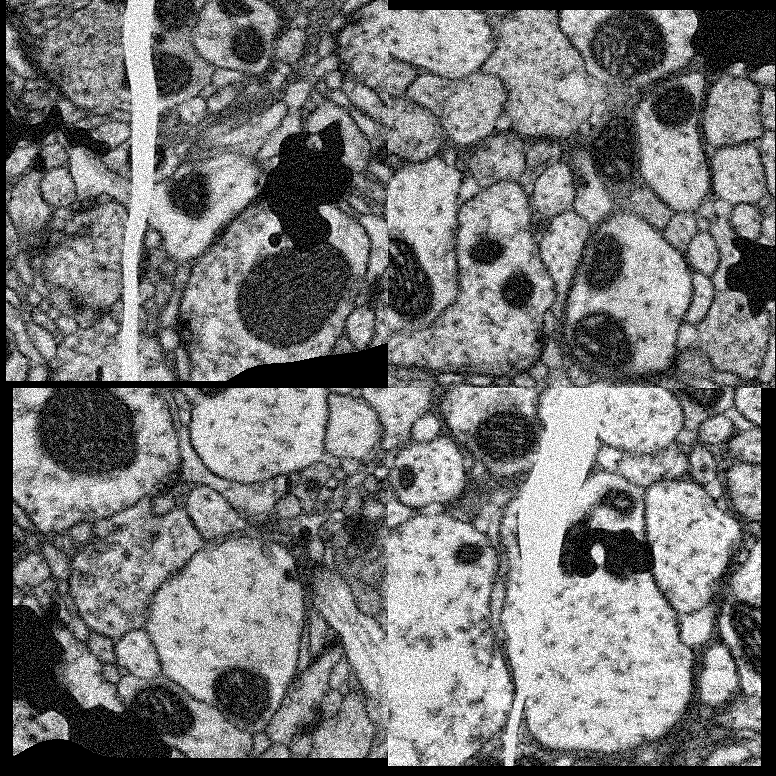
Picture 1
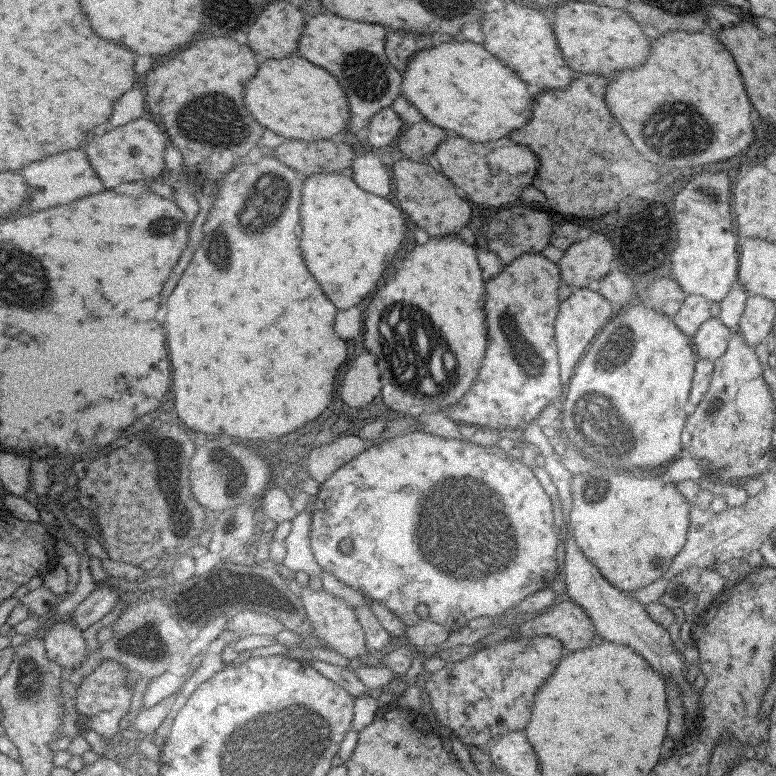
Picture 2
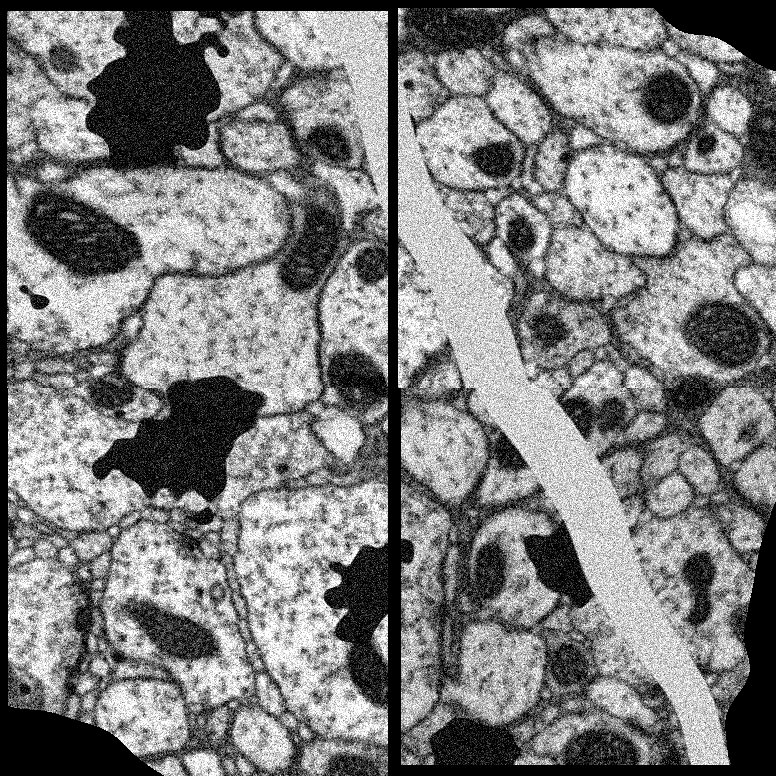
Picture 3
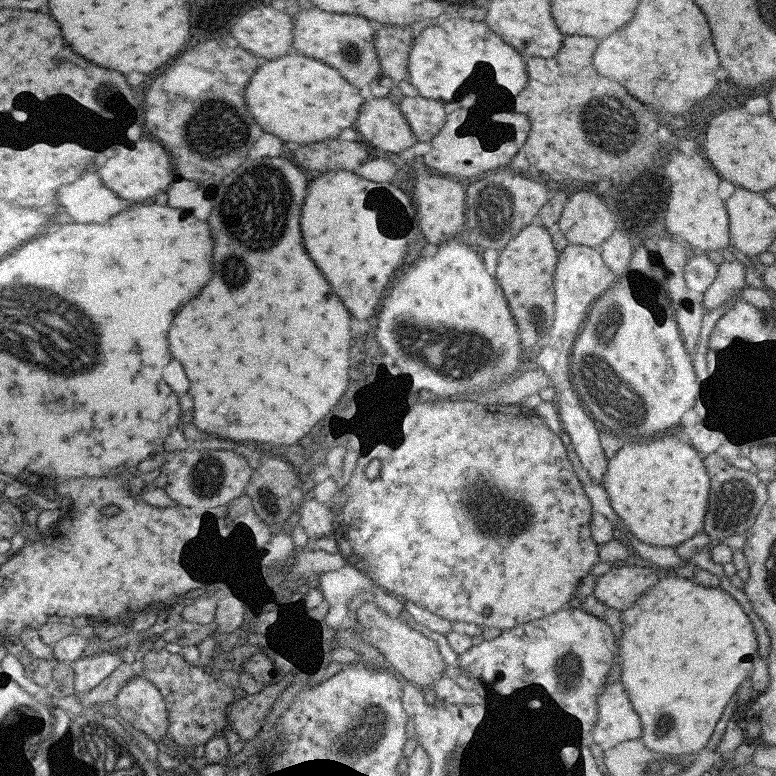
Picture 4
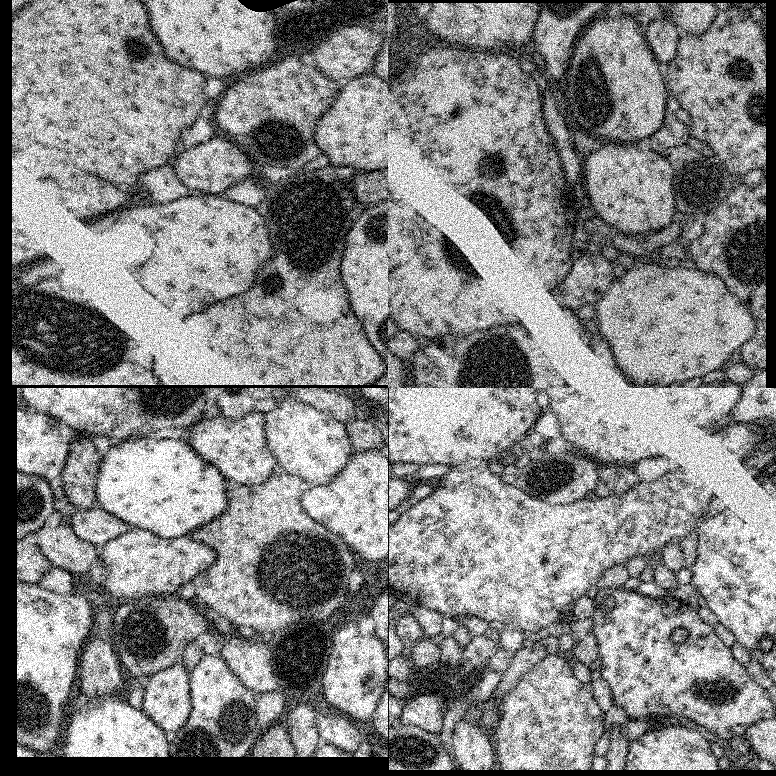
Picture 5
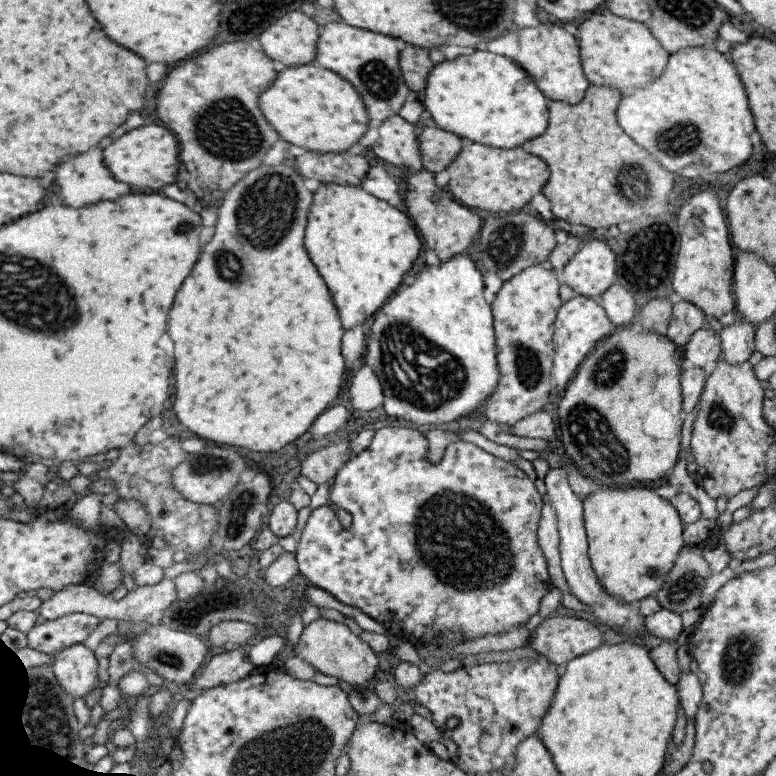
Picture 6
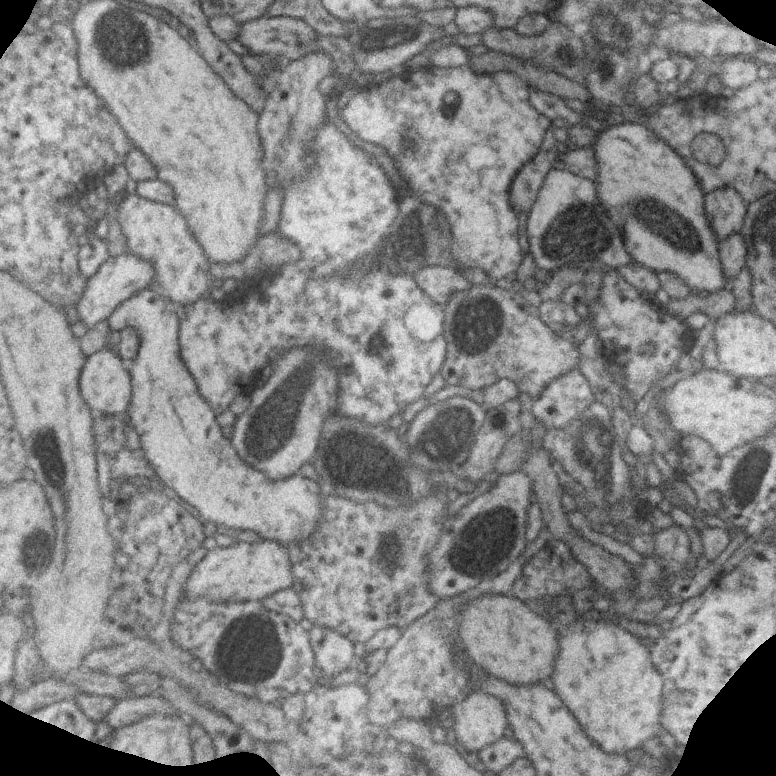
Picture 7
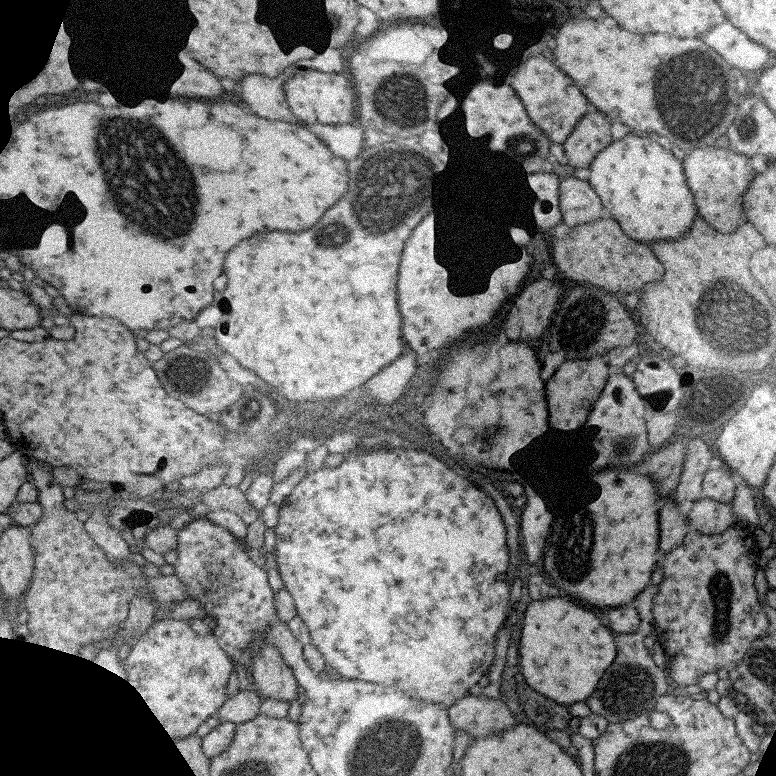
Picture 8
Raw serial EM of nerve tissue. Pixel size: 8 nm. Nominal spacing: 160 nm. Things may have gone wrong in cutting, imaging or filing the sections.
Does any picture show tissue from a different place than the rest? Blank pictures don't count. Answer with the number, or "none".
7

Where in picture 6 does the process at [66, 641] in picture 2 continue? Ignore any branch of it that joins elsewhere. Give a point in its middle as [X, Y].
[76, 668]

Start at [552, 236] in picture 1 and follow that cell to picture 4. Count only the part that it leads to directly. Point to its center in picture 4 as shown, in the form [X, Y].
[580, 277]

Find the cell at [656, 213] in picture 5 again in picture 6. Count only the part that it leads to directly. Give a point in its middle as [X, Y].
[633, 536]

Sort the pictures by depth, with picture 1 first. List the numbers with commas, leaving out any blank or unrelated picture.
1, 2, 6, 4, 8, 5, 3

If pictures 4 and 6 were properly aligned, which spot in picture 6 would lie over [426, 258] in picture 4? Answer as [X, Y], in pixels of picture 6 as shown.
[431, 294]

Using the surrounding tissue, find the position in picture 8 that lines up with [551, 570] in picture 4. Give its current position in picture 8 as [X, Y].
[434, 645]

